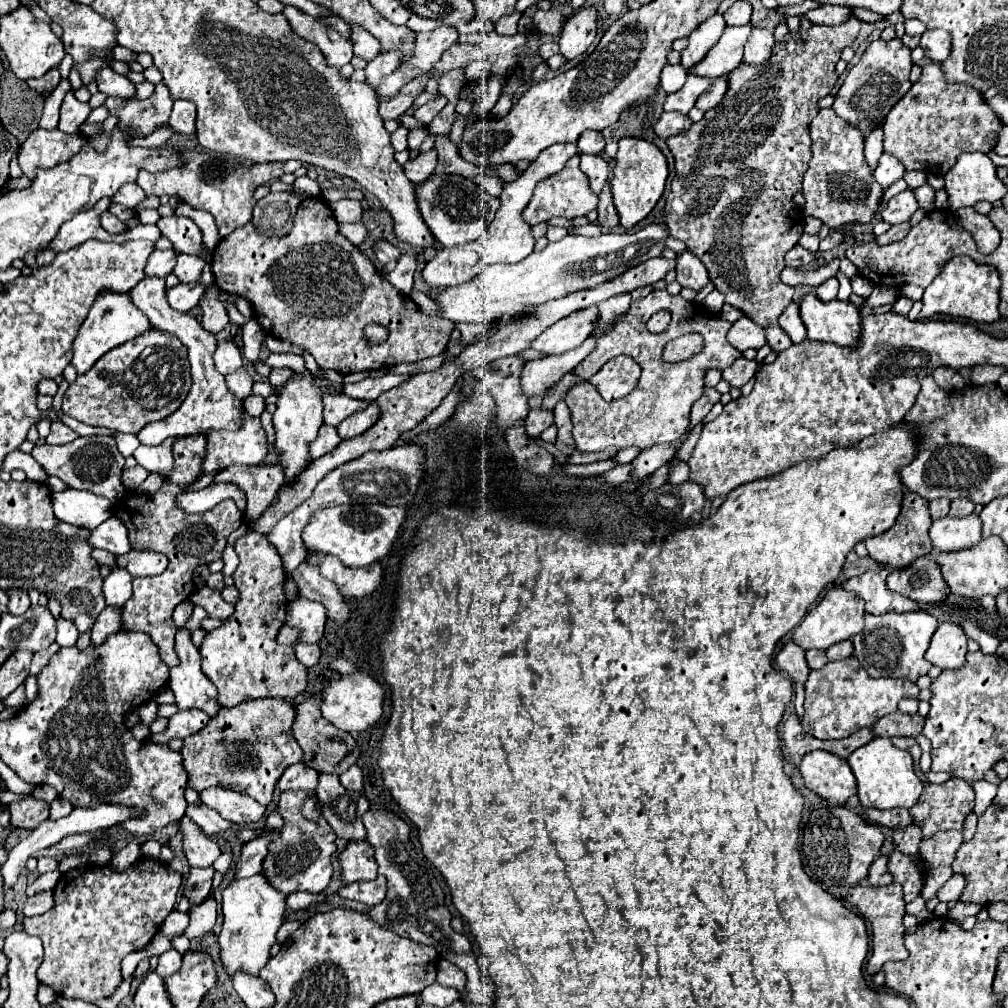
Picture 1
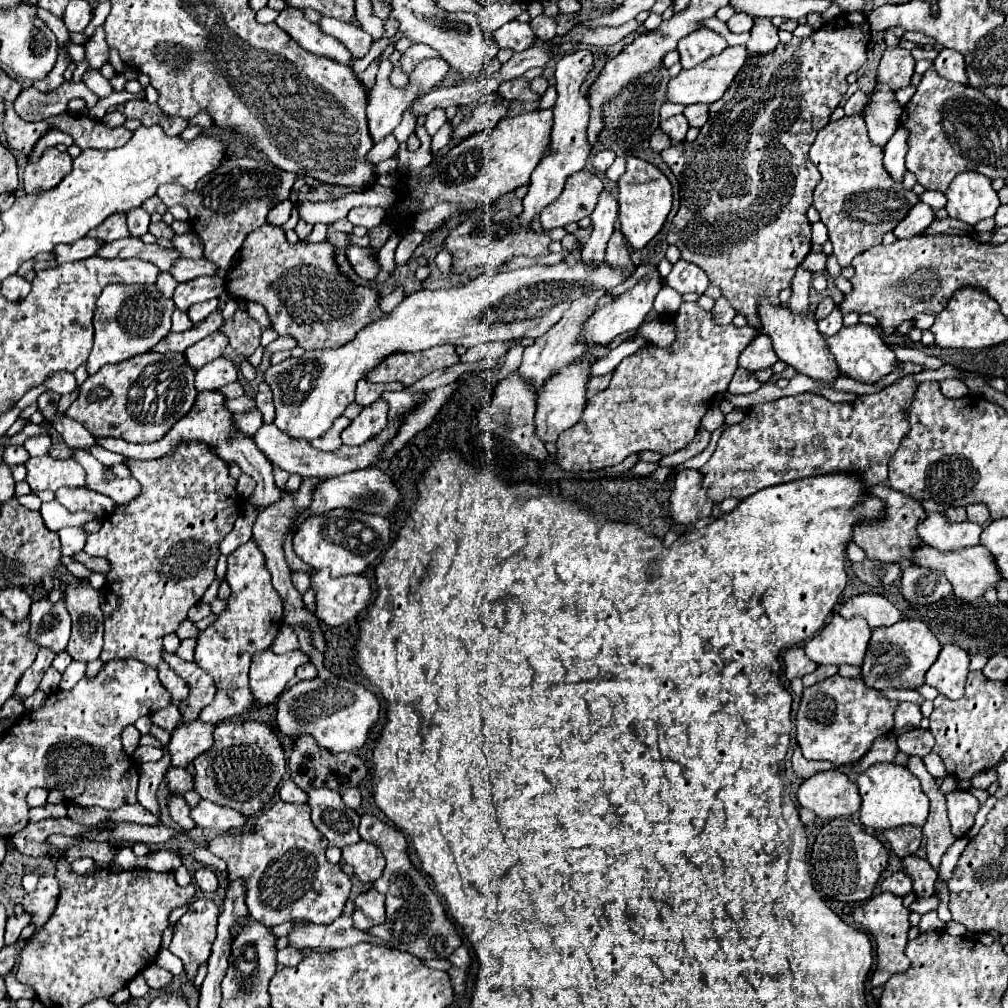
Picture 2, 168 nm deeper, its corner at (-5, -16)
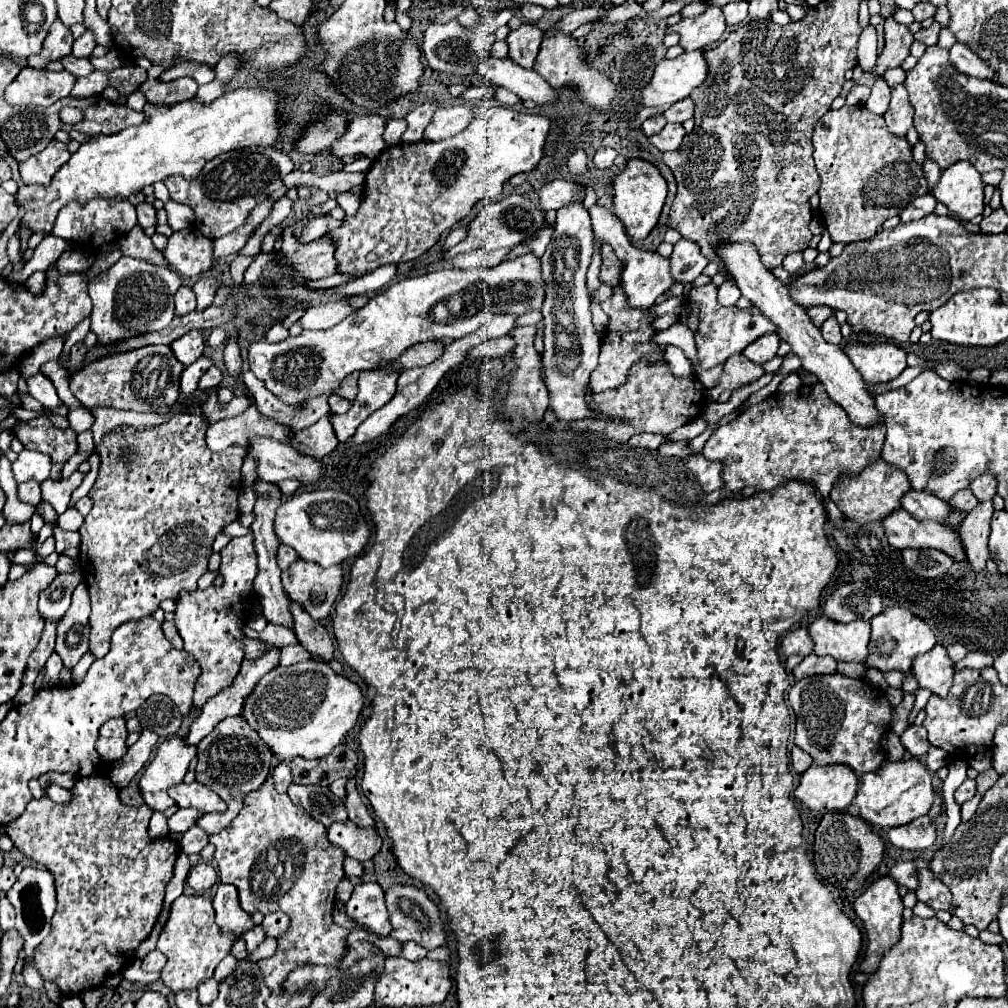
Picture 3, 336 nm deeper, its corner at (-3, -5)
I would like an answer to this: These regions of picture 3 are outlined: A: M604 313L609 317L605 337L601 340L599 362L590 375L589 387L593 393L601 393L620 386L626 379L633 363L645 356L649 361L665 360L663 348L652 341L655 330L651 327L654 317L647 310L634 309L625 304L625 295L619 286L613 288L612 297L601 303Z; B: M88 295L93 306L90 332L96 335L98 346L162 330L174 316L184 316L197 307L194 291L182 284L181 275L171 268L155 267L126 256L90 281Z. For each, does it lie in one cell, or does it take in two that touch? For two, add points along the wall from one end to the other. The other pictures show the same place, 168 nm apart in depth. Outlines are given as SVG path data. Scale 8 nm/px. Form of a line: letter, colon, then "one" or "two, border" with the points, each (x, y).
A: one
B: two, border (182, 284), (173, 295), (175, 315)

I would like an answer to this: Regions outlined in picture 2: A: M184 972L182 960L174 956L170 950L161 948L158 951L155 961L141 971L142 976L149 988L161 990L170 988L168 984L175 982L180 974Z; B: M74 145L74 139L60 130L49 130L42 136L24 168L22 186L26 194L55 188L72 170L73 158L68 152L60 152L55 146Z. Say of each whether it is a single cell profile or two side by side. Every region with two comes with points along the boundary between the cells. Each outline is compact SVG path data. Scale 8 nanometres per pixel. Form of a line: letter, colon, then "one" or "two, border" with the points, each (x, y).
A: two, border (154, 961), (164, 969), (174, 979)
B: two, border (54, 147), (48, 146), (38, 159), (29, 161)

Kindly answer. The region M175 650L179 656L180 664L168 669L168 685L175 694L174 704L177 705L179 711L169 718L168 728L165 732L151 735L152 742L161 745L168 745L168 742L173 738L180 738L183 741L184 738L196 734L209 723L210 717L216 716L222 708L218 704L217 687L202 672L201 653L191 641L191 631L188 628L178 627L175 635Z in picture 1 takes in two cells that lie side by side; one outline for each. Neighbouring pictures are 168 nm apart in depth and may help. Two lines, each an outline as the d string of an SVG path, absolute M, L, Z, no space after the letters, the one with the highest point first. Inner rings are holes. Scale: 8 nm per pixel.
M178 627L175 635L175 650L180 664L168 669L168 685L175 697L179 711L199 708L213 717L222 708L218 704L218 690L205 676L201 668L201 653L191 641L191 631Z
M189 708L185 711L178 711L169 718L168 728L162 734L151 735L153 743L168 745L173 738L184 738L196 734L209 723L209 715L199 708Z

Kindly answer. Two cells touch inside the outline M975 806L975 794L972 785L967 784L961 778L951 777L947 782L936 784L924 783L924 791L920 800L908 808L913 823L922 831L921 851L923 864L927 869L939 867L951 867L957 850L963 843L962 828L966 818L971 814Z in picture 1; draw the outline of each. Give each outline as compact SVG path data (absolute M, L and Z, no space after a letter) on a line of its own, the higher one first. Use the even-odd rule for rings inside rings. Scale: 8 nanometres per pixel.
M951 777L947 782L936 784L933 782L924 783L924 791L920 800L908 808L913 823L917 824L922 831L922 840L932 838L938 832L962 831L963 823L971 814L975 806L975 794L972 785L967 784L961 778Z
M962 831L938 832L932 838L922 840L919 851L923 864L927 869L951 867L962 843Z

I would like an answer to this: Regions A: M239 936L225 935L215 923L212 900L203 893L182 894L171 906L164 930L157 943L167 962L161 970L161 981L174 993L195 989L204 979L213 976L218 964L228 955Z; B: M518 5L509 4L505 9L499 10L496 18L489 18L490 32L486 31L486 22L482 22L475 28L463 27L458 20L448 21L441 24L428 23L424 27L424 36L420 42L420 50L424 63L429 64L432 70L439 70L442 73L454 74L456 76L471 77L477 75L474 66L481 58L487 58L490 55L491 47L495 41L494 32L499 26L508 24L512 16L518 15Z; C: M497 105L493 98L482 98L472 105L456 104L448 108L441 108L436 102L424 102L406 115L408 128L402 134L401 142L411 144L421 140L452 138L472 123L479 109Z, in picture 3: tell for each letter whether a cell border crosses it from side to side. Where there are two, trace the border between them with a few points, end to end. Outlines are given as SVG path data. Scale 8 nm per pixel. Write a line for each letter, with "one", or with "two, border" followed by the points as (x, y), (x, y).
A: one
B: one
C: two, border (440, 108), (433, 114), (425, 126), (422, 134), (423, 139)

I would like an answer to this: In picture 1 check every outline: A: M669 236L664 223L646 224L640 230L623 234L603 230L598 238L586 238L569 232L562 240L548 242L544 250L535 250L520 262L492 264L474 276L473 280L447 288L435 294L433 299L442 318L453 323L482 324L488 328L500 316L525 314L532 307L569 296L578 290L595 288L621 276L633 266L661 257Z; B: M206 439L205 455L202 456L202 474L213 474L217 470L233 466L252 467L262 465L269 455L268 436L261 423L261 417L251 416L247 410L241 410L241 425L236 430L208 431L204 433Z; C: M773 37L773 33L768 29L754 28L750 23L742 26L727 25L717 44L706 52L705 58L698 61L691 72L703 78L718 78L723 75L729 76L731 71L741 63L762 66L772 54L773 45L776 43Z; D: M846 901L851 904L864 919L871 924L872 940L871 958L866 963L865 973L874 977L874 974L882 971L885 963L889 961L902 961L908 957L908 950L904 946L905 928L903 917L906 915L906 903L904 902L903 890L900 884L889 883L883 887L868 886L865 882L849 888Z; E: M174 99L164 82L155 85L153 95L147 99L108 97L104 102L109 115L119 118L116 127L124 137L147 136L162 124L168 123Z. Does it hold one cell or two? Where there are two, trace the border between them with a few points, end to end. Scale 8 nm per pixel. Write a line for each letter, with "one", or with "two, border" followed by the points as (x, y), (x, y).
A: one
B: one
C: two, border (754, 28), (749, 33), (749, 37), (743, 46), (742, 62)
D: one
E: one

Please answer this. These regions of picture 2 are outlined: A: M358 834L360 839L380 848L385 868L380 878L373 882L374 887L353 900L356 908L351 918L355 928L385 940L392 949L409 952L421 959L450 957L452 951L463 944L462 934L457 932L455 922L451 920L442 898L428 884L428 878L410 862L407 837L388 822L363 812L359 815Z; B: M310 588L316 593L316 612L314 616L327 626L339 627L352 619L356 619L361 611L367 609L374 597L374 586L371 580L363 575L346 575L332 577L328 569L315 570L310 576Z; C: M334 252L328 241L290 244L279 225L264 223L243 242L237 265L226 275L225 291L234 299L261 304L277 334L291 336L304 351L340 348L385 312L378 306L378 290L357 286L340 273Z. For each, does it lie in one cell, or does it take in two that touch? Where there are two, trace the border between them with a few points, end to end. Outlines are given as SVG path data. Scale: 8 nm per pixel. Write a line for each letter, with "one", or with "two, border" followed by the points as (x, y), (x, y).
A: two, border (373, 888), (384, 897), (385, 919), (380, 924), (369, 927), (366, 930)
B: one
C: one

